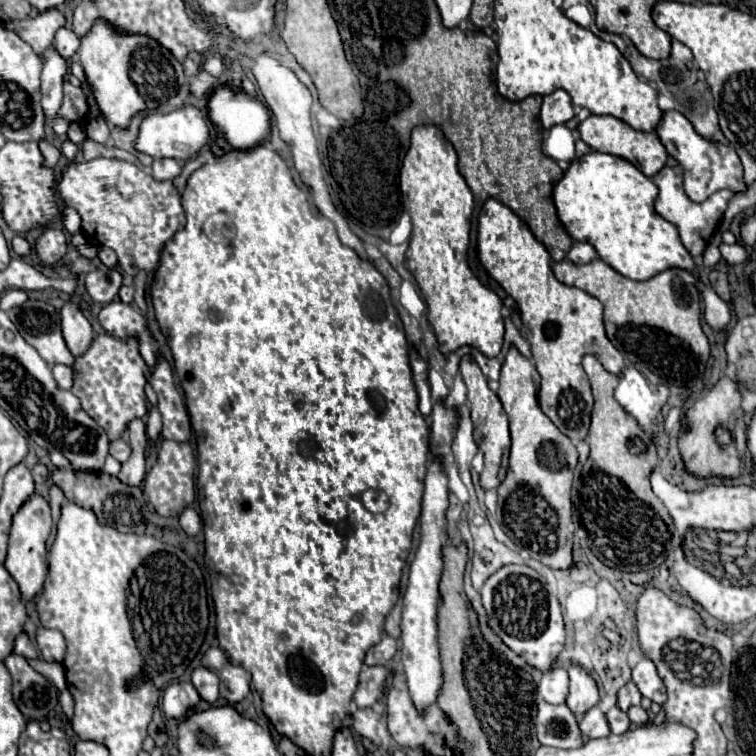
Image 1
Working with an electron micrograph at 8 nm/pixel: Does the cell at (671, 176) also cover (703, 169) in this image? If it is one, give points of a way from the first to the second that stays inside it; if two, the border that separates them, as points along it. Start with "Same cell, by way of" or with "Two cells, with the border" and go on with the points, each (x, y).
Two cells, with the border (675, 163), (682, 168), (684, 189), (687, 196), (693, 202), (705, 201), (715, 192), (724, 189), (730, 190), (734, 195)

